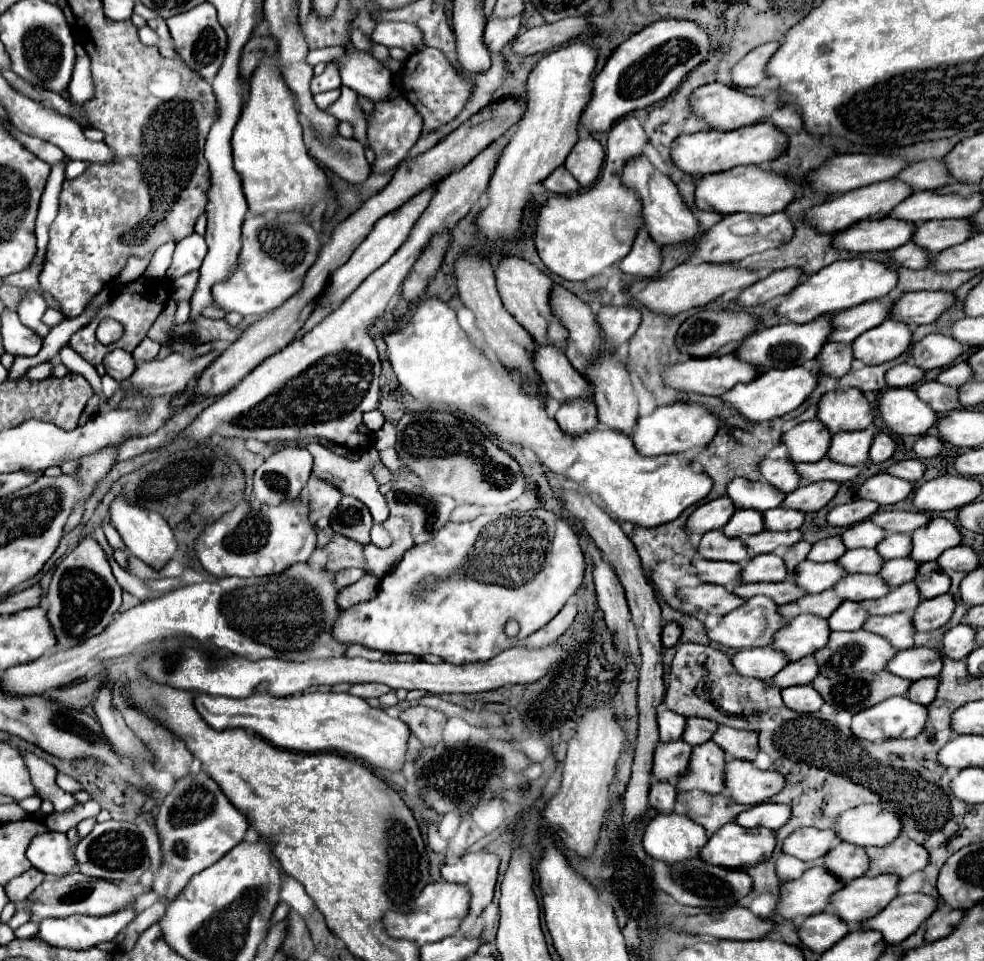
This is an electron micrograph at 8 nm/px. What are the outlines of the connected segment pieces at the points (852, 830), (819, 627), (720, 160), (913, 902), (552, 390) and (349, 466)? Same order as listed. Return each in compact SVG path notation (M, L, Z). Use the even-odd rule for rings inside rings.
M864 804L840 814L836 818L834 832L842 842L866 848L890 844L902 828L894 812L886 812L874 804Z
M796 616L788 622L788 626L782 626L772 640L772 648L780 650L790 662L796 662L820 648L828 642L830 628L828 620L818 616Z
M760 122L752 126L742 126L730 132L694 132L682 134L672 142L672 160L674 164L688 174L712 174L724 172L734 166L750 166L750 164L766 164L776 160L788 146L788 136L782 134L776 126Z
M926 894L896 896L882 912L852 928L878 930L888 944L898 944L906 940L910 934L914 934L916 928L928 918L928 914L932 914L932 910L936 910L936 900L932 896Z
M538 344L532 352L532 364L540 374L540 380L548 396L556 398L558 402L588 396L586 380L580 376L580 372L576 372L576 368L572 368L572 364L560 348L552 344Z
M310 442L310 444L306 446L306 450L308 450L308 452L312 454L312 458L314 458L312 474L314 474L316 478L320 478L320 480L336 486L344 496L354 496L356 500L360 500L360 502L370 510L370 514L372 514L372 518L374 518L376 524L382 524L382 522L388 518L386 498L380 494L380 490L378 490L380 484L378 484L376 478L372 476L372 468L374 468L376 464L380 464L380 456L378 456L378 452L376 452L374 448L364 450L358 462L350 462L348 458L338 456L338 454L334 454L332 450L328 450L328 448L324 448L324 446L316 444L316 442Z

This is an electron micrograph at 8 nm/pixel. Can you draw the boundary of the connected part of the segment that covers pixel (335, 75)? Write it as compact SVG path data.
M326 64L326 70L320 74L320 76L314 76L312 78L312 84L310 84L310 90L312 94L318 94L318 92L326 92L326 90L334 90L334 88L340 88L340 72L338 72L338 66L336 64Z

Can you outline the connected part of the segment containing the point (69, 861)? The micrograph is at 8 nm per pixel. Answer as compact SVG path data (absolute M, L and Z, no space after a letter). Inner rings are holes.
M60 832L36 834L26 850L26 856L34 868L52 876L64 876L76 866L68 838Z

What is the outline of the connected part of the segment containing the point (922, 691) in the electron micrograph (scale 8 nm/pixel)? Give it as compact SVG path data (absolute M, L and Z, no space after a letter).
M922 678L922 680L916 680L910 684L908 692L906 692L906 698L916 702L916 704L922 704L922 706L928 706L934 696L936 696L936 684L938 680L936 678Z

